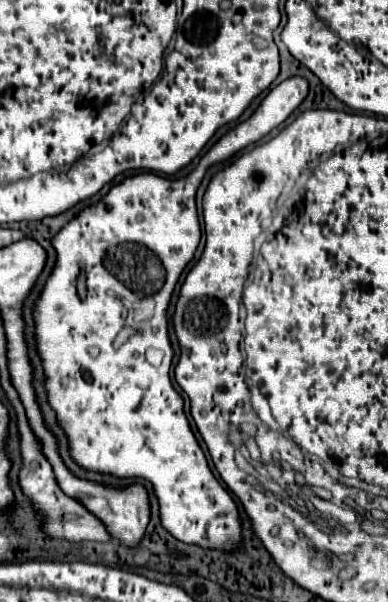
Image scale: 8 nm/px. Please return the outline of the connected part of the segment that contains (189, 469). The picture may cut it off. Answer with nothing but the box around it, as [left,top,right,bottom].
[36,77,308,551]

